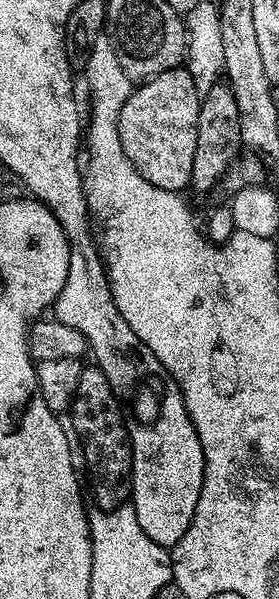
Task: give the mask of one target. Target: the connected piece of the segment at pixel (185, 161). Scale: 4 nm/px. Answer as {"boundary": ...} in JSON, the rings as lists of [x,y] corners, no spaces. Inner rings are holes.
{"boundary":[[[186,67],[169,69],[150,81],[143,81],[131,92],[130,98],[120,110],[120,143],[124,143],[124,155],[132,159],[132,167],[156,187],[164,187],[177,193],[185,190],[192,179],[192,159],[196,155],[196,127],[202,110],[200,96]]]}

